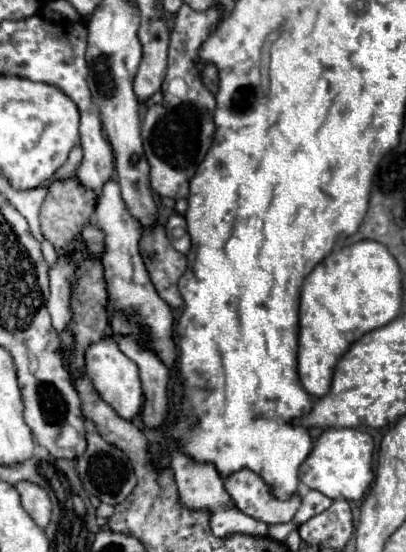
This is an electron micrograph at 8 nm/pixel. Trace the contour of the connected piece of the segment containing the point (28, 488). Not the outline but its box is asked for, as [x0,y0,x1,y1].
[16,482,52,528]

